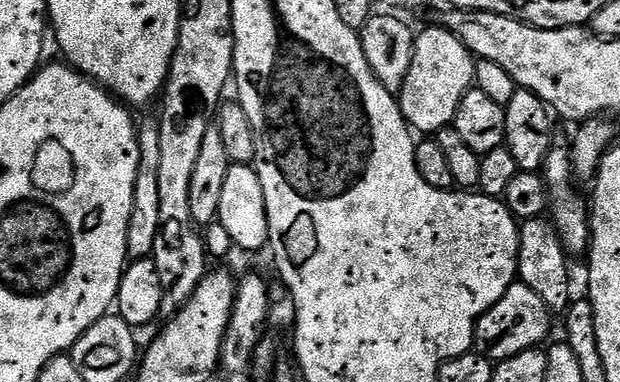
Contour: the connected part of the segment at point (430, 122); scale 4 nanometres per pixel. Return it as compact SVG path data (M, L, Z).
M436 25L436 27L428 27L424 32L415 36L416 44L414 45L414 57L410 61L410 73L406 73L406 81L402 85L402 89L398 93L398 102L400 104L400 112L404 114L404 120L408 123L409 128L413 132L419 133L435 133L441 131L443 127L449 126L455 120L458 113L458 105L462 101L462 97L474 86L476 77L477 60L474 58L471 51L466 49L466 45L458 37L454 37L454 33L450 33L443 25Z

